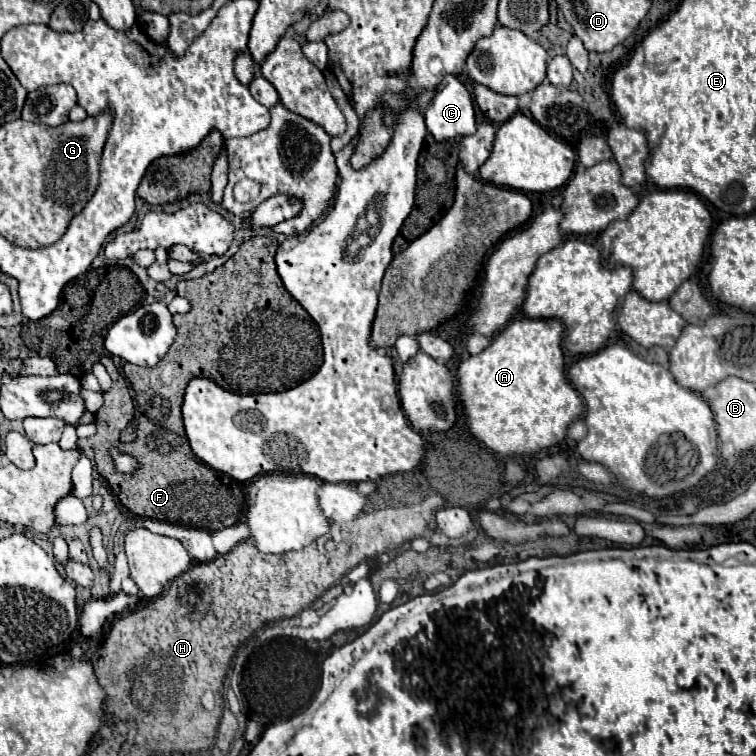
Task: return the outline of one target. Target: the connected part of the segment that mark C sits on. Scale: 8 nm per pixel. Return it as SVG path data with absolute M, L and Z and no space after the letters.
M453 74L441 80L423 118L427 130L439 142L475 132L475 110L471 94Z

